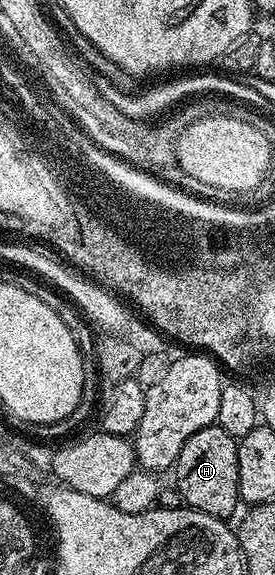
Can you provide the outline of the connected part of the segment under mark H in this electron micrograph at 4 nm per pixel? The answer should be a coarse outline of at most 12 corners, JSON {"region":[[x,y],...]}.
{"region":[[197,430],[175,459],[186,507],[231,518],[240,507],[236,440]]}

